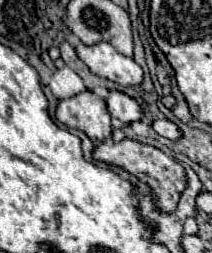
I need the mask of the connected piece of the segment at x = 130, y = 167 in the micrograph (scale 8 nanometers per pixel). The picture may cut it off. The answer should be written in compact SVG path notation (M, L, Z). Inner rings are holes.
M125 138L123 142L119 144L113 144L113 146L105 146L105 144L99 144L93 152L93 156L97 160L103 160L103 162L109 162L109 164L115 164L115 166L121 166L125 168L127 172L131 172L133 176L137 176L139 180L143 180L157 196L157 204L161 210L175 210L177 208L177 202L179 202L179 196L183 194L185 186L187 186L187 174L185 174L185 168L175 162L173 158L169 158L165 152L161 152L159 148L155 146L147 146L147 144L141 144L141 142L135 142L135 140L129 140Z

